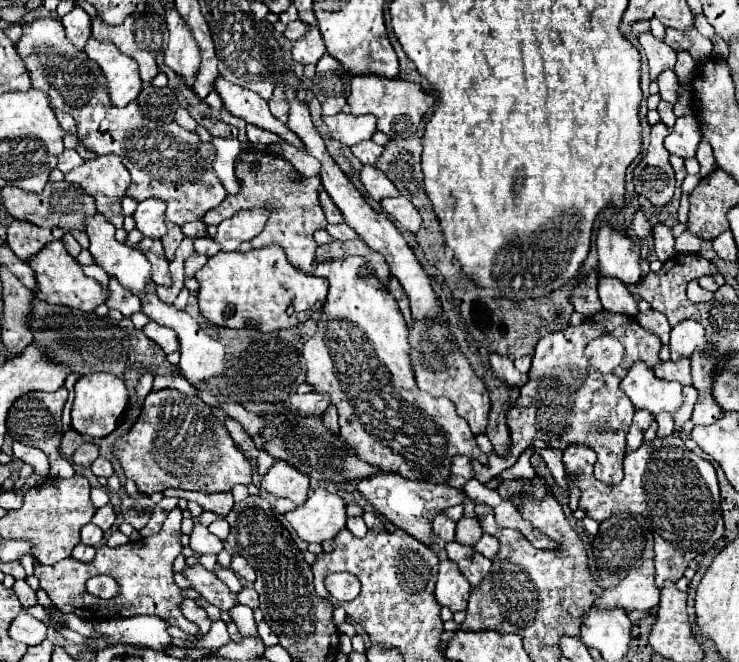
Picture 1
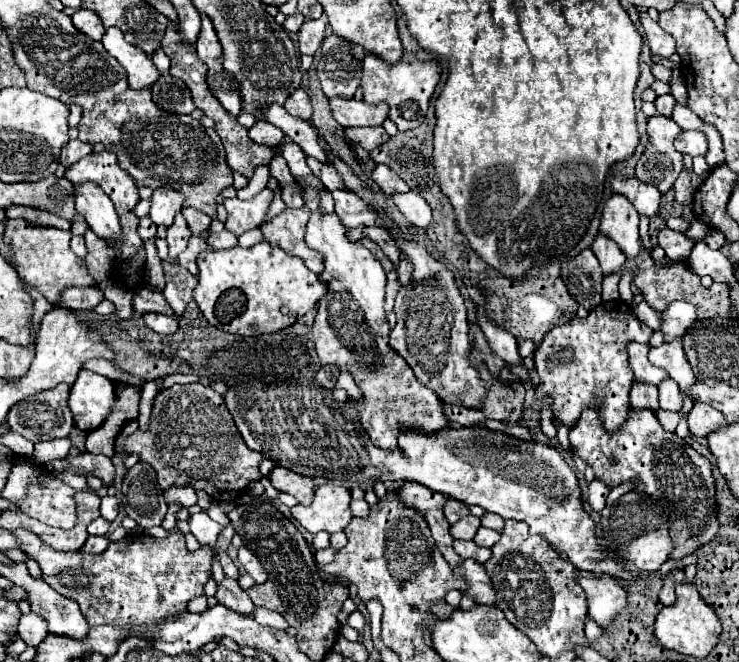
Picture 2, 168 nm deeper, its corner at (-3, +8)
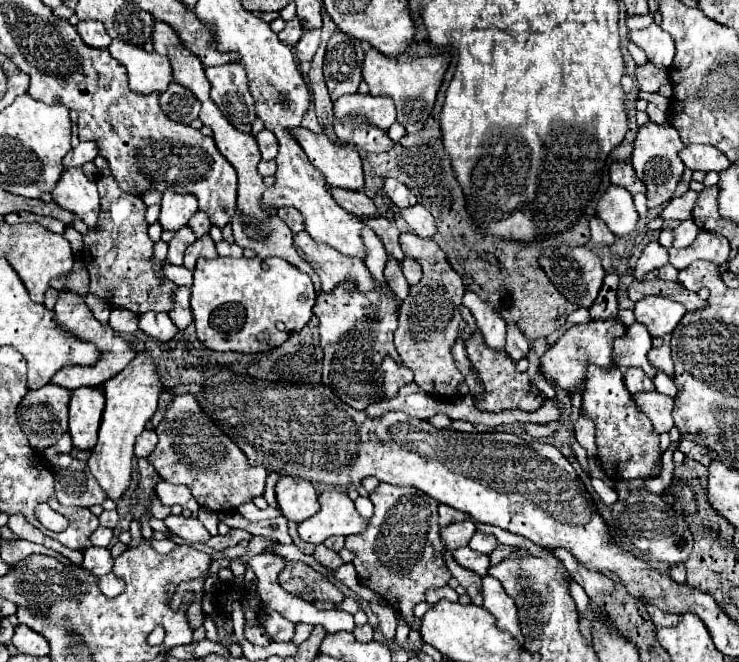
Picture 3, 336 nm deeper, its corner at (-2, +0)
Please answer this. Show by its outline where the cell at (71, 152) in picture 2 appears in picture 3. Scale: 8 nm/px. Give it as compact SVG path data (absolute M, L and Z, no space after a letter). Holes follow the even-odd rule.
M79 142L77 148L71 148L65 158L63 158L63 166L71 168L71 166L83 166L91 160L95 160L95 156L99 154L99 148L95 142Z

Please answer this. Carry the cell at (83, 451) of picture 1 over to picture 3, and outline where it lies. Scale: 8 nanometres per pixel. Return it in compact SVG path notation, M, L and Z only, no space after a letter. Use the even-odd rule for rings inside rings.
M139 352L135 360L131 360L125 366L125 370L121 370L117 376L113 376L103 384L103 392L105 392L105 410L101 418L99 440L91 450L87 464L93 476L97 478L99 486L107 494L107 498L119 502L131 484L131 472L133 472L131 458L133 458L135 438L145 430L145 424L155 414L159 394L163 392L163 384L157 376L157 368L151 356L147 352Z

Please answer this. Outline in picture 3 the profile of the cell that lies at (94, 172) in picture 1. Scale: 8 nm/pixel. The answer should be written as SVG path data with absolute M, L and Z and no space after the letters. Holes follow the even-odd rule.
M113 176L97 180L101 194L101 220L97 230L89 230L83 236L83 260L89 270L89 292L111 304L133 314L145 314L149 310L169 312L173 310L173 294L177 286L165 278L163 264L153 260L155 242L147 234L145 204L139 196L125 194L117 188Z

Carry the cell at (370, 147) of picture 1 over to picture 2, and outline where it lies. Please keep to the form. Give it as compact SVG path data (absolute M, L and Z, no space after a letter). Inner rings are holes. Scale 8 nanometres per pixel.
M376 126L376 128L346 128L346 138L362 146L366 152L372 152L376 146L384 144L390 136L382 126Z

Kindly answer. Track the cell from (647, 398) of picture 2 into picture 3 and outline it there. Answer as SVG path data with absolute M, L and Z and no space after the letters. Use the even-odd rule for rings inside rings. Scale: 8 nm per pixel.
M627 368L625 370L625 386L631 394L655 388L653 380L649 380L649 376L645 376L645 372L641 372L639 368Z

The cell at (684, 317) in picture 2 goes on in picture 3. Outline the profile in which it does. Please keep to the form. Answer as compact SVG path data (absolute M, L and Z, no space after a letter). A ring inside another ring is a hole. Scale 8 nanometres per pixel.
M651 296L651 298L639 300L633 312L635 312L635 320L645 324L651 336L665 338L673 332L673 328L679 324L679 320L687 310L683 308L683 304L673 302L669 298Z

